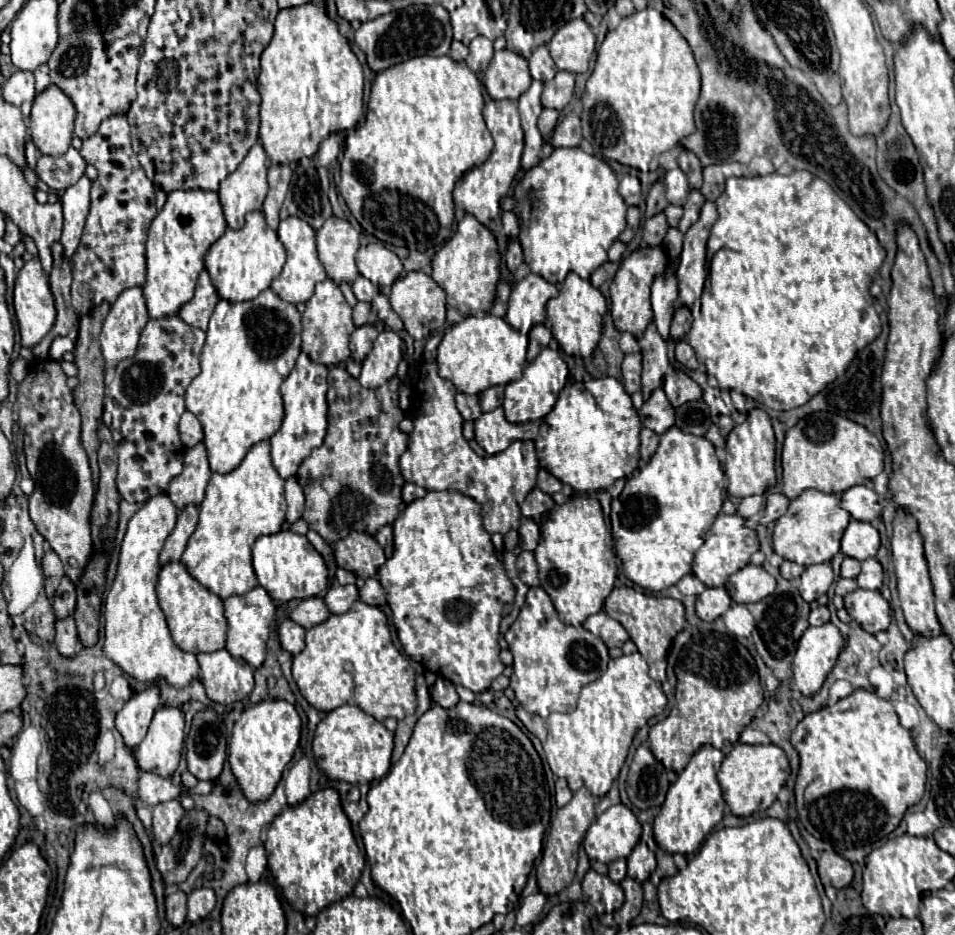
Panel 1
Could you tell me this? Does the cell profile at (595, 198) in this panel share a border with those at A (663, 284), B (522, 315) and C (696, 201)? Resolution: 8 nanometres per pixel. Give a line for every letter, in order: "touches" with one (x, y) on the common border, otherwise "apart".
A: apart
B: touches (544, 278)
C: apart

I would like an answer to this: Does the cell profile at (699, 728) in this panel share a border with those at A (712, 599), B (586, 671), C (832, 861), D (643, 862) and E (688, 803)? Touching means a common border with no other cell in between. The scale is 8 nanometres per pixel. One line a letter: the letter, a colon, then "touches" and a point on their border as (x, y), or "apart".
A: touches (698, 615)
B: apart
C: apart
D: apart
E: touches (697, 750)

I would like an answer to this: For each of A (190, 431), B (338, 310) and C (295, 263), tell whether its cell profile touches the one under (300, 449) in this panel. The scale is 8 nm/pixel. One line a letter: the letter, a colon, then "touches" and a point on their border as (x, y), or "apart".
A: apart
B: touches (314, 360)
C: apart

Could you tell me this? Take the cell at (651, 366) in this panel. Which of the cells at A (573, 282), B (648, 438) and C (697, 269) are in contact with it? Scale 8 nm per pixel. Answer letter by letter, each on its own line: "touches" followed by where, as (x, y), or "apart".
A: apart
B: apart
C: apart

